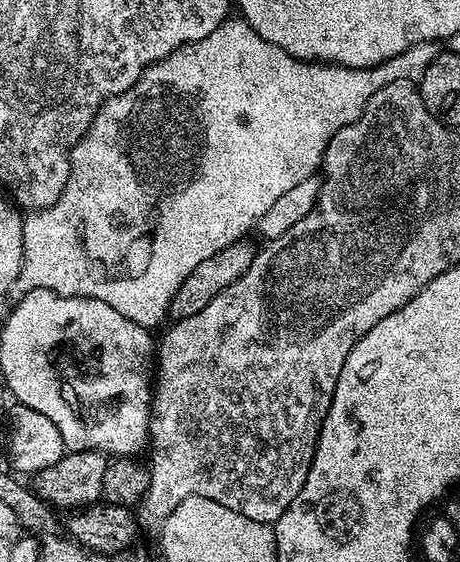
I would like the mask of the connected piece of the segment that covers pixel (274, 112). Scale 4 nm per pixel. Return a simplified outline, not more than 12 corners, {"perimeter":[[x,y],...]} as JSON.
{"perimeter":[[226,20],[104,99],[21,291],[155,328],[438,53]]}

